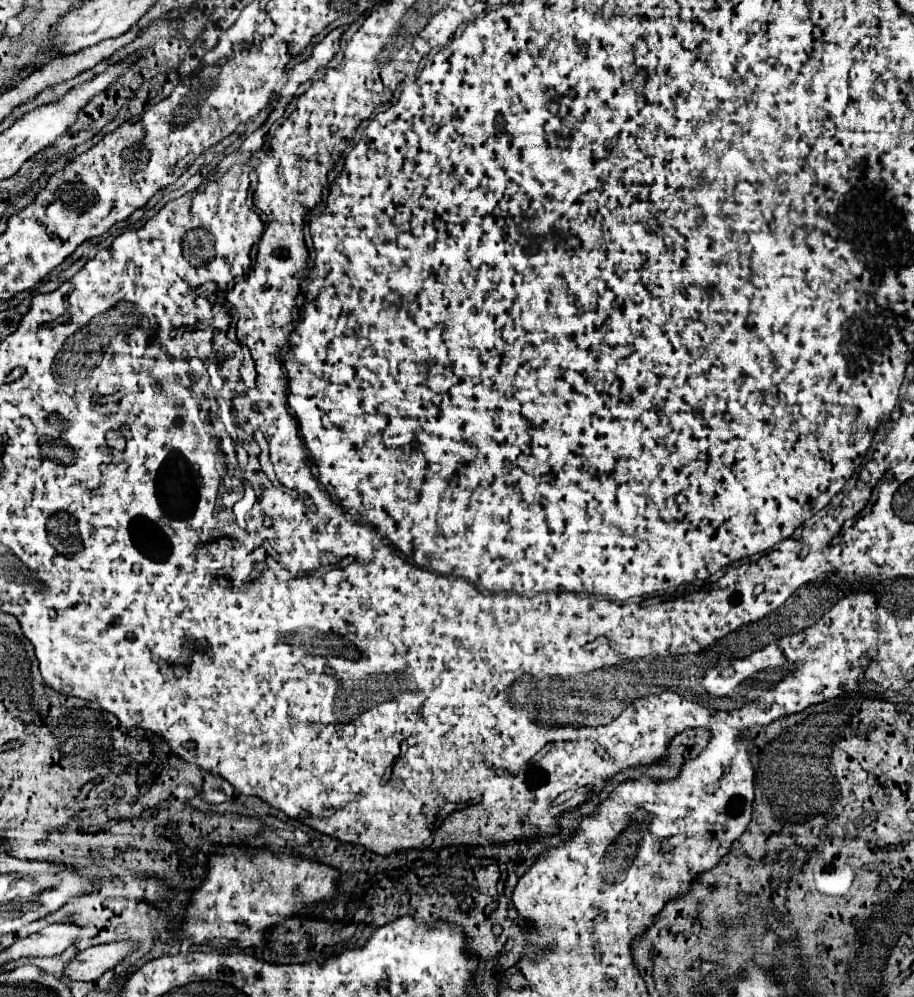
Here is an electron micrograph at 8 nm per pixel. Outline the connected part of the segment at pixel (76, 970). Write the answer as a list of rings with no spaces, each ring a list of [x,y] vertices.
[[[124,941],[78,951],[76,957],[64,967],[64,975],[72,981],[96,981],[102,973],[112,969],[120,959],[128,955],[128,951],[134,951],[138,945],[140,943],[136,941]]]

